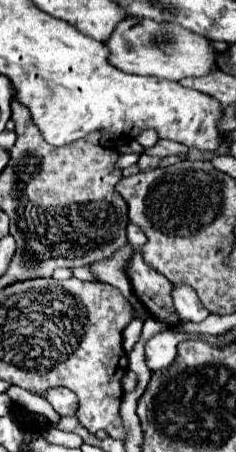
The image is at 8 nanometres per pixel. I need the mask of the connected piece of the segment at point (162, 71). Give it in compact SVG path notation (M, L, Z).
M126 18L118 22L110 38L104 42L110 50L108 62L116 68L142 74L142 76L156 76L166 80L182 80L186 76L204 76L214 68L216 50L210 46L208 38L188 32L178 24L156 24L154 20L140 20L140 18Z

